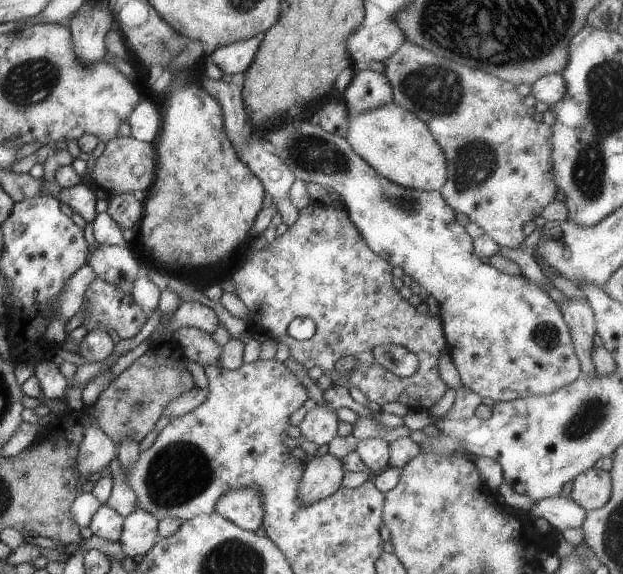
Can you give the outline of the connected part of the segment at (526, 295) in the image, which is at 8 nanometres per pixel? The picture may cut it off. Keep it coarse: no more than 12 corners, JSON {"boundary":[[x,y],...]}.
{"boundary":[[293,113],[250,138],[334,192],[438,302],[463,387],[578,378],[557,305],[481,263],[438,190],[390,182]]}

